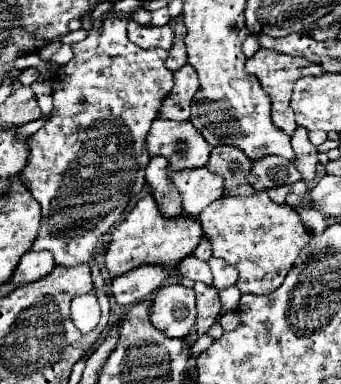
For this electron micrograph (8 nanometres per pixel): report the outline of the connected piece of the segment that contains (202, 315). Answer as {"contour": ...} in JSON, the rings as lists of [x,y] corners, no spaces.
{"contour":[[[195,282],[195,294],[197,294],[197,324],[195,324],[195,330],[191,330],[191,334],[187,336],[187,342],[191,344],[195,344],[195,340],[209,330],[209,326],[221,312],[219,290],[215,286]]]}

